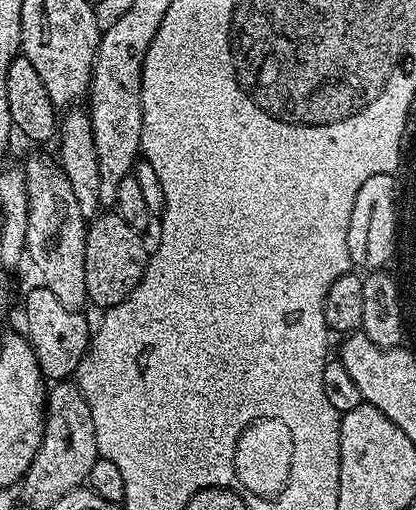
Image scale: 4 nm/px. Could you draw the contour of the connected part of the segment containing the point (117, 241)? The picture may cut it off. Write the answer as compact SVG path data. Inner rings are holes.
M100 211L88 221L86 235L86 291L88 300L100 311L122 303L138 287L148 266L149 246L144 246L141 230L130 227L115 211Z

